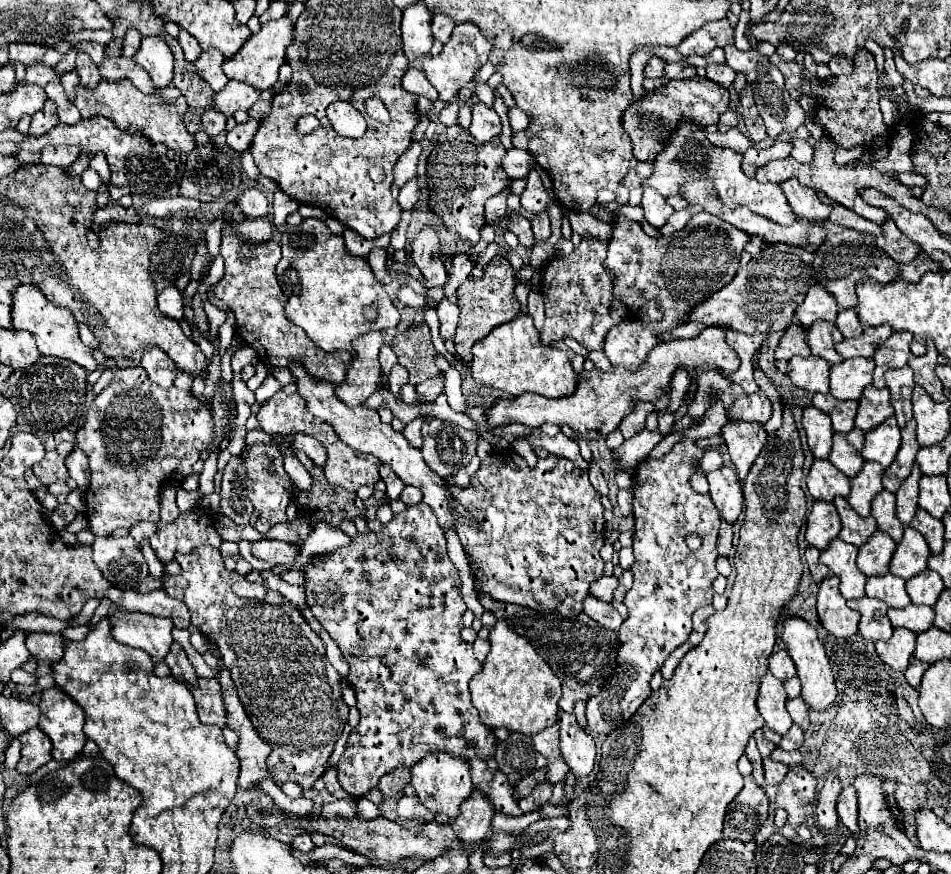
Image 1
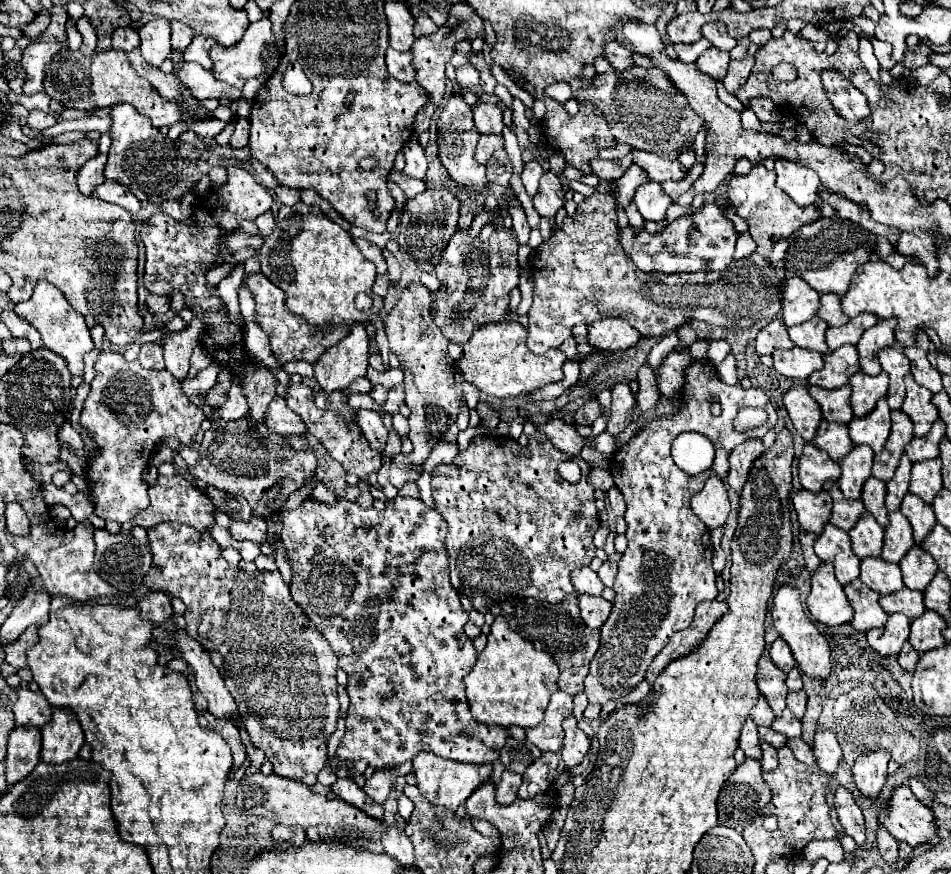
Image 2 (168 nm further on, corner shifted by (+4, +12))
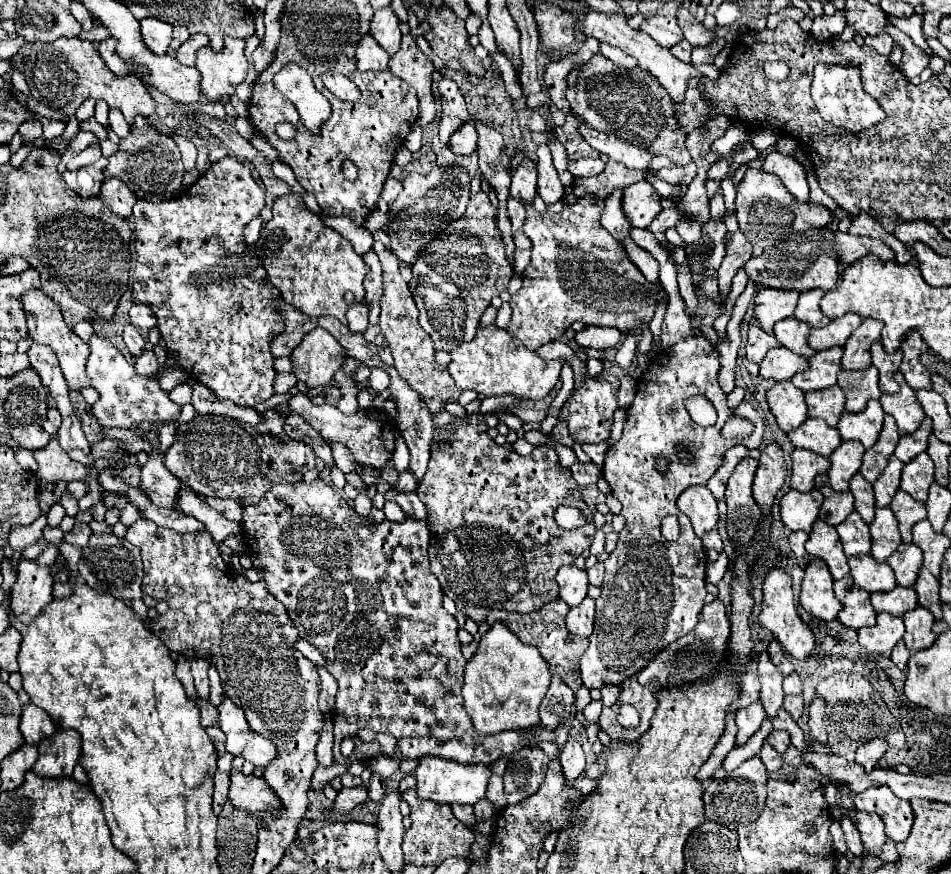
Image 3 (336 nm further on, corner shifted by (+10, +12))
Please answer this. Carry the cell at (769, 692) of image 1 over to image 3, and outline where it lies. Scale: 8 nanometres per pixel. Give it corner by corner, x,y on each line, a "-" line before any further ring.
768,652
758,654
758,678
760,678
760,702
764,704
768,716
774,718
784,700
784,690
782,690
784,676
772,664

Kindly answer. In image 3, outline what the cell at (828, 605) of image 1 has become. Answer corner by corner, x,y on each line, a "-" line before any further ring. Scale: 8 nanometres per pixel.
814,558
806,566
806,576
802,580
802,592
800,592
800,604
806,612
826,622
834,620
842,608
832,590
830,570
826,568
826,562
820,558

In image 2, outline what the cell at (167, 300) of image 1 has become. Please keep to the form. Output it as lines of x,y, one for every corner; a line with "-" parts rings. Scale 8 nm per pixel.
150,294
146,300
146,306
150,308
150,312
154,314
166,314
170,310
170,296
156,296

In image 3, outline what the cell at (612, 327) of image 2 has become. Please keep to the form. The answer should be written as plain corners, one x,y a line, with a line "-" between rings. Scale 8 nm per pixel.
586,326
584,330
576,332
576,344
580,348
596,348
596,350
608,350
612,346
616,346
622,338
622,332
618,332
616,328
594,328
594,326

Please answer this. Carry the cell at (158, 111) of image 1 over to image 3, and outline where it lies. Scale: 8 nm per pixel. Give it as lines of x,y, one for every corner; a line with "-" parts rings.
58,38
54,42
24,42
18,54
8,58
8,62
14,70
20,70
24,74
30,94
38,102
68,116
72,116
74,110
90,96
94,96
96,100
106,100
110,108
118,108
130,126
134,124
134,118
138,114
146,118
154,114
156,104
150,98
144,82
136,76
116,78
102,62
94,44
88,40

